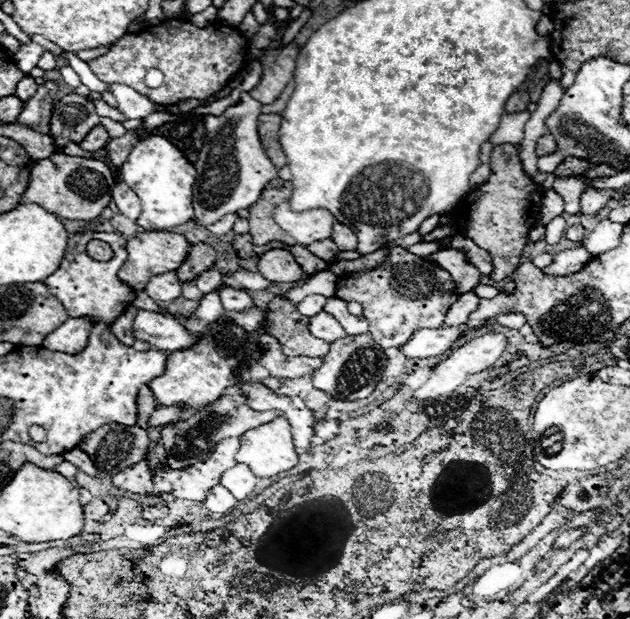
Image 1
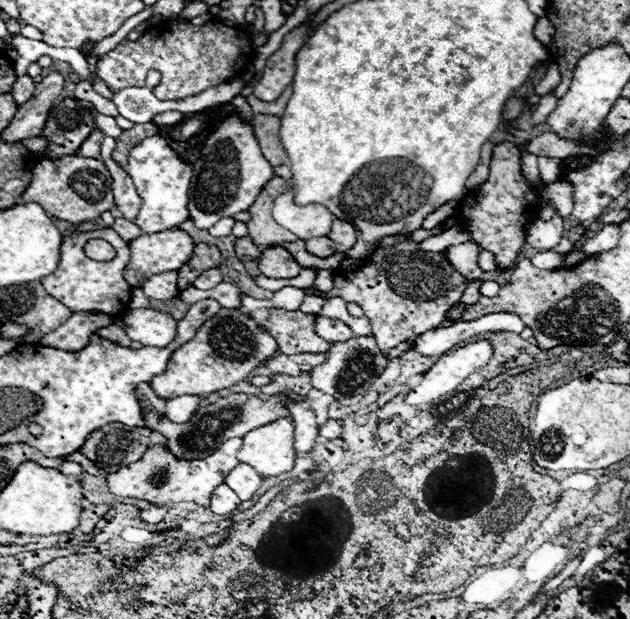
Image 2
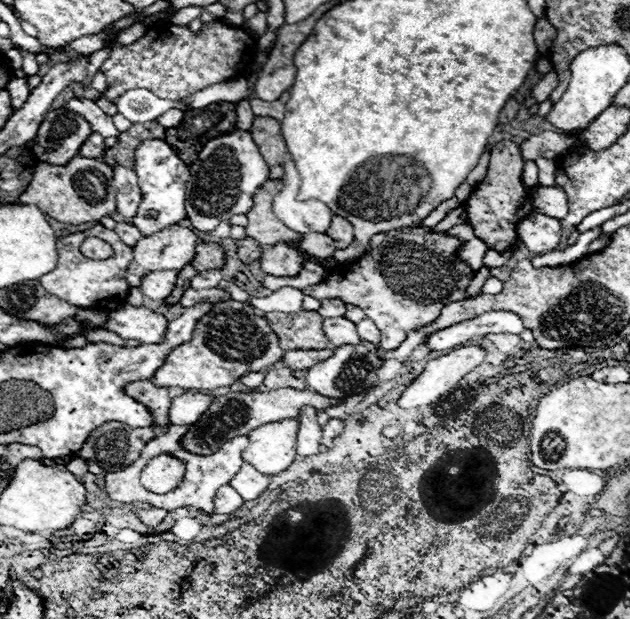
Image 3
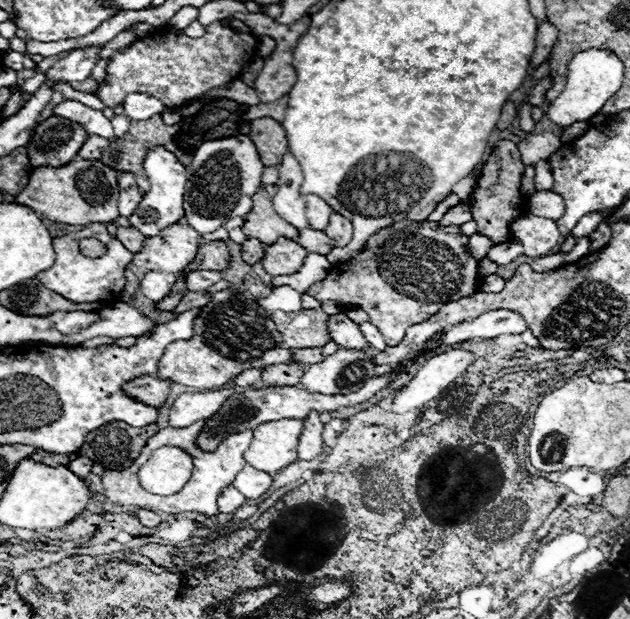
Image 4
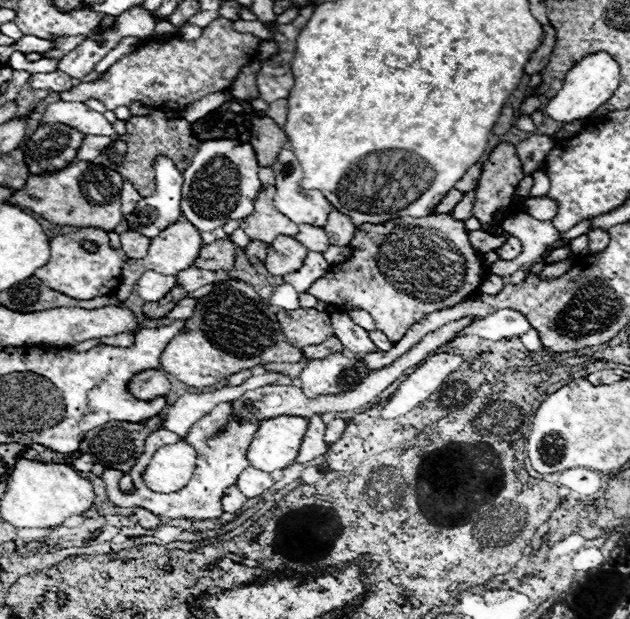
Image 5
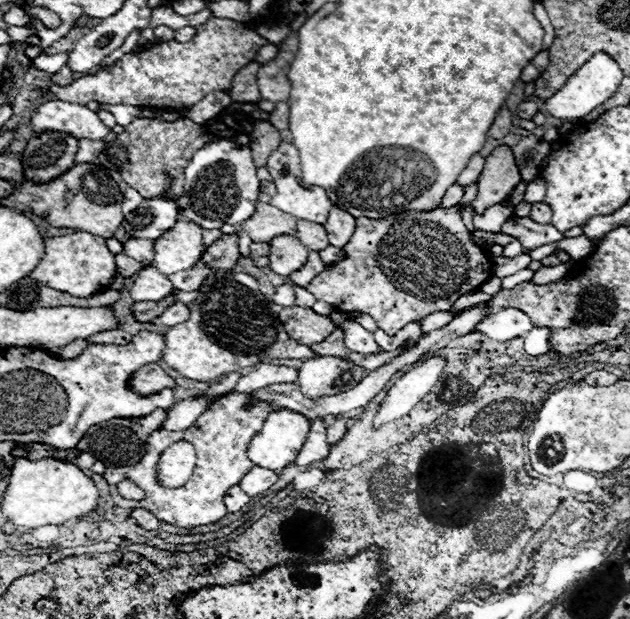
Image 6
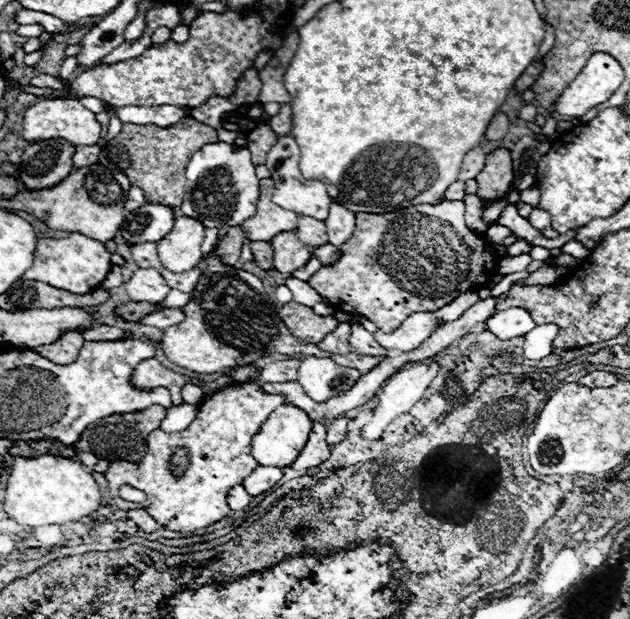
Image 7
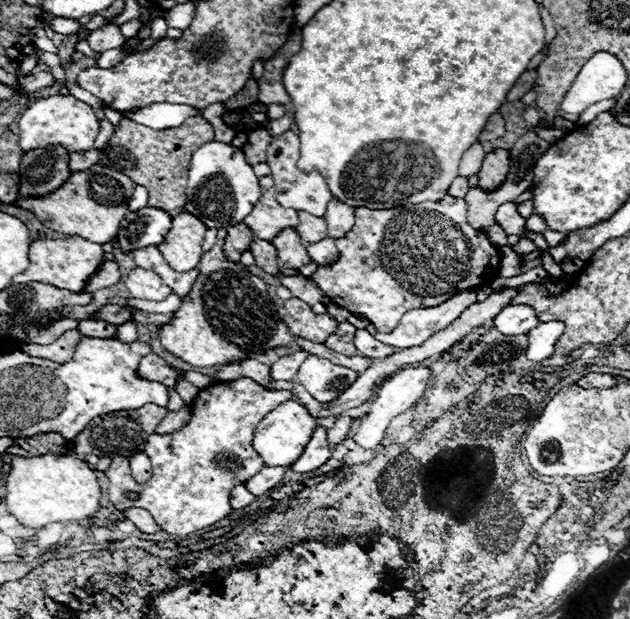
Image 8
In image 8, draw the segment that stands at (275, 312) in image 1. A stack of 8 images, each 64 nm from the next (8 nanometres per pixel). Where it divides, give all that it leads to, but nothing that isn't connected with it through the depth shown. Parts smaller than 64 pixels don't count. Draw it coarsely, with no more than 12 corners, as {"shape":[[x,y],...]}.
{"shape":[[298,298],[282,320],[294,336],[320,344],[338,328]]}

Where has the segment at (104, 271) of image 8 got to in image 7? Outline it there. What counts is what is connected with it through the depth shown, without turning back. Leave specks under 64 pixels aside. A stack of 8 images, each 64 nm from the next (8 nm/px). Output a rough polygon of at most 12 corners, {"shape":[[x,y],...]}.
{"shape":[[112,266],[100,288],[118,288],[124,284],[122,270]]}

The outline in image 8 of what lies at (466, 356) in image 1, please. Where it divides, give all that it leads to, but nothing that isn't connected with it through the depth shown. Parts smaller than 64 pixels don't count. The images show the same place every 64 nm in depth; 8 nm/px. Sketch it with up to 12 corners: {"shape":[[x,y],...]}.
{"shape":[[406,368],[380,386],[354,434],[362,448],[382,442],[398,414],[420,400],[430,368]]}

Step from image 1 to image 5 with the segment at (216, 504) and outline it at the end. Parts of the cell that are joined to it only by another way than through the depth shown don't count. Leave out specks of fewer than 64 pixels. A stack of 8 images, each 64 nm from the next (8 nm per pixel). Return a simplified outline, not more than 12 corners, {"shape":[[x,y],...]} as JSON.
{"shape":[[236,486],[224,492],[224,512],[242,510],[246,496]]}

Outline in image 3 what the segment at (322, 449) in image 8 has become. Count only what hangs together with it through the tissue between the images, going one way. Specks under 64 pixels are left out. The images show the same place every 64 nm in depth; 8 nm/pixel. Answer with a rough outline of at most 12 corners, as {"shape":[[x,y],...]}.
{"shape":[[304,406],[300,422],[298,456],[316,454],[320,448],[322,426],[316,410]]}

